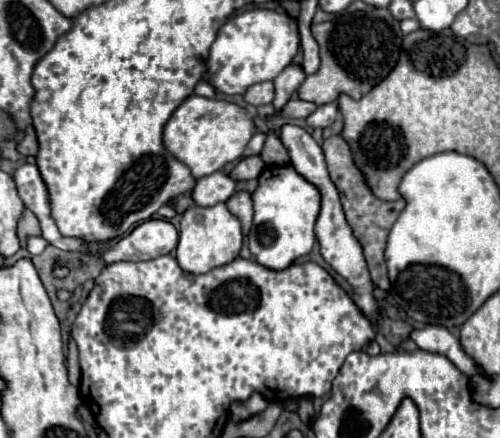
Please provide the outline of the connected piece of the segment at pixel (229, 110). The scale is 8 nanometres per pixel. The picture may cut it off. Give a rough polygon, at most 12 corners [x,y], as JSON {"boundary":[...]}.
{"boundary":[[193,94],[163,144],[197,180],[241,158],[243,106]]}

